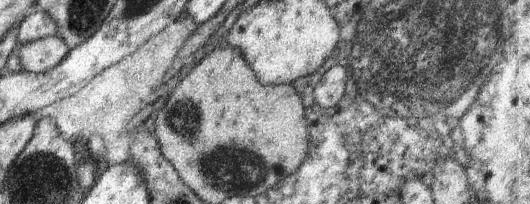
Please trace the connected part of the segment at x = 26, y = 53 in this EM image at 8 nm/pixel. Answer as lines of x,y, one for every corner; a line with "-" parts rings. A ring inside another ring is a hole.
57,35
34,42
18,42
16,52
21,58
22,71
31,73
48,72
60,60
66,58
70,48

